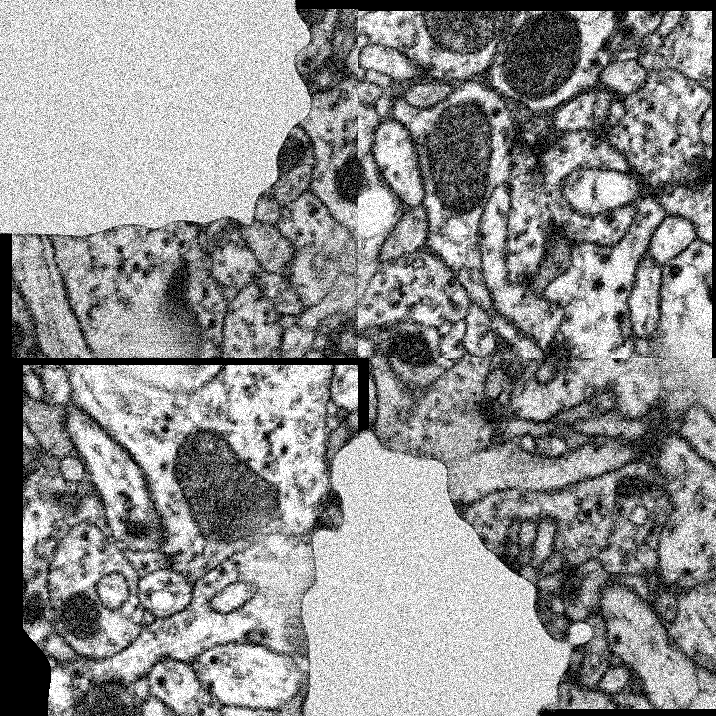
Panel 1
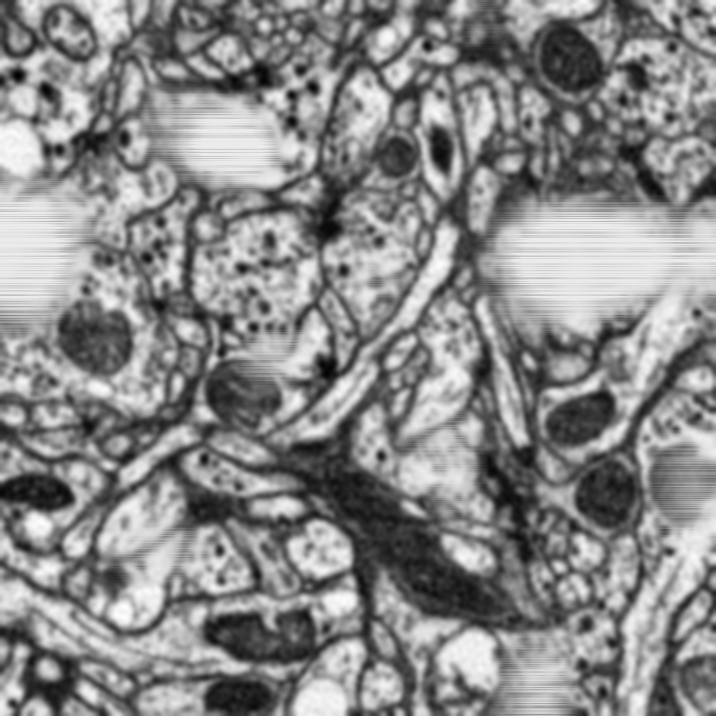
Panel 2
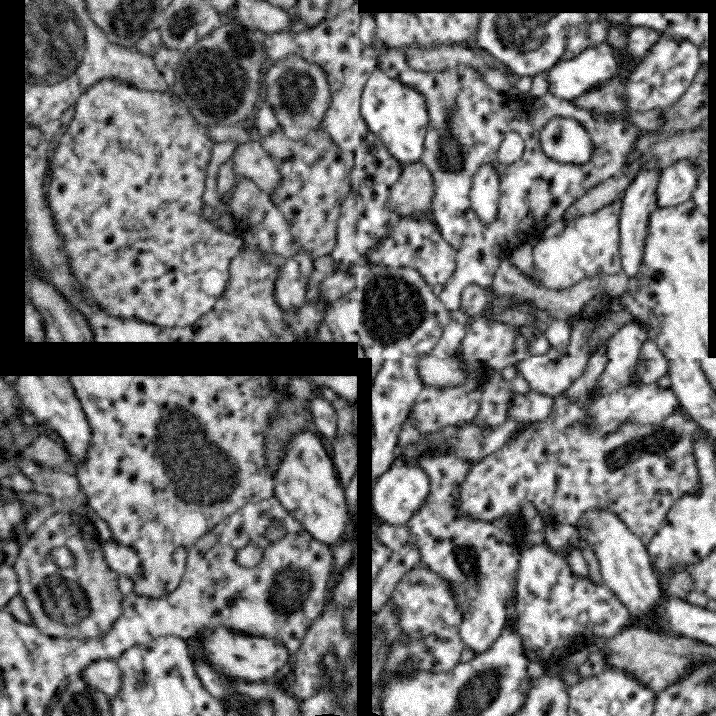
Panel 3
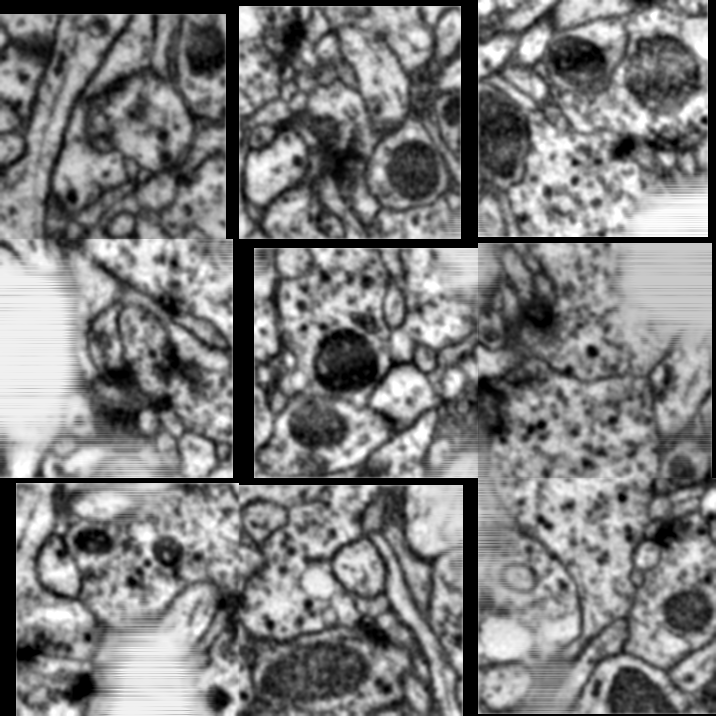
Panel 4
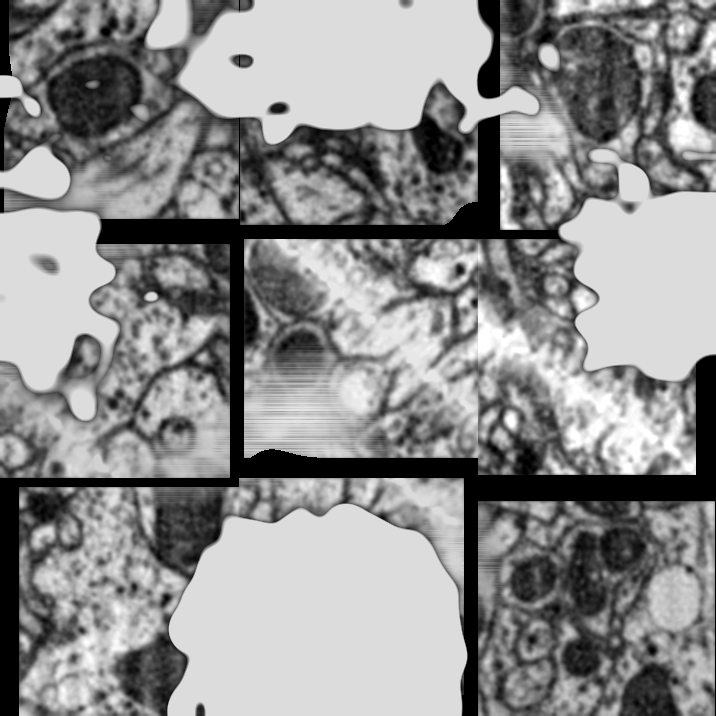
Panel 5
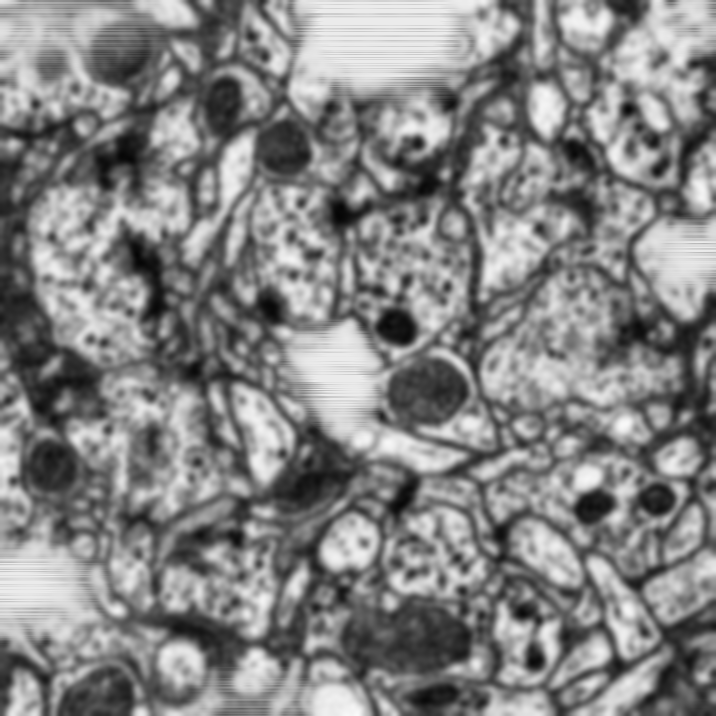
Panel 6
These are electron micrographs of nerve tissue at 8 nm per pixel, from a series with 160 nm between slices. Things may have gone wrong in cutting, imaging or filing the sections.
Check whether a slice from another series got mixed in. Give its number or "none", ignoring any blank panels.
none

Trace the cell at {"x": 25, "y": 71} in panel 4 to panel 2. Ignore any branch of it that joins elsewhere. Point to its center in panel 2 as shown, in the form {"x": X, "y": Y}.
{"x": 1, "y": 158}

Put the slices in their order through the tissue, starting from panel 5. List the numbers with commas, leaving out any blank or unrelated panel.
5, 1, 3, 4, 6, 2

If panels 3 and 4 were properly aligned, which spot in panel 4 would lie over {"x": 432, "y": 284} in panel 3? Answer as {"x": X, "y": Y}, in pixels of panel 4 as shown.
{"x": 298, "y": 353}

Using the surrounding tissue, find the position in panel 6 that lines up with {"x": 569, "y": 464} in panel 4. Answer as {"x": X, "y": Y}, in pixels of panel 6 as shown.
{"x": 158, "y": 445}

